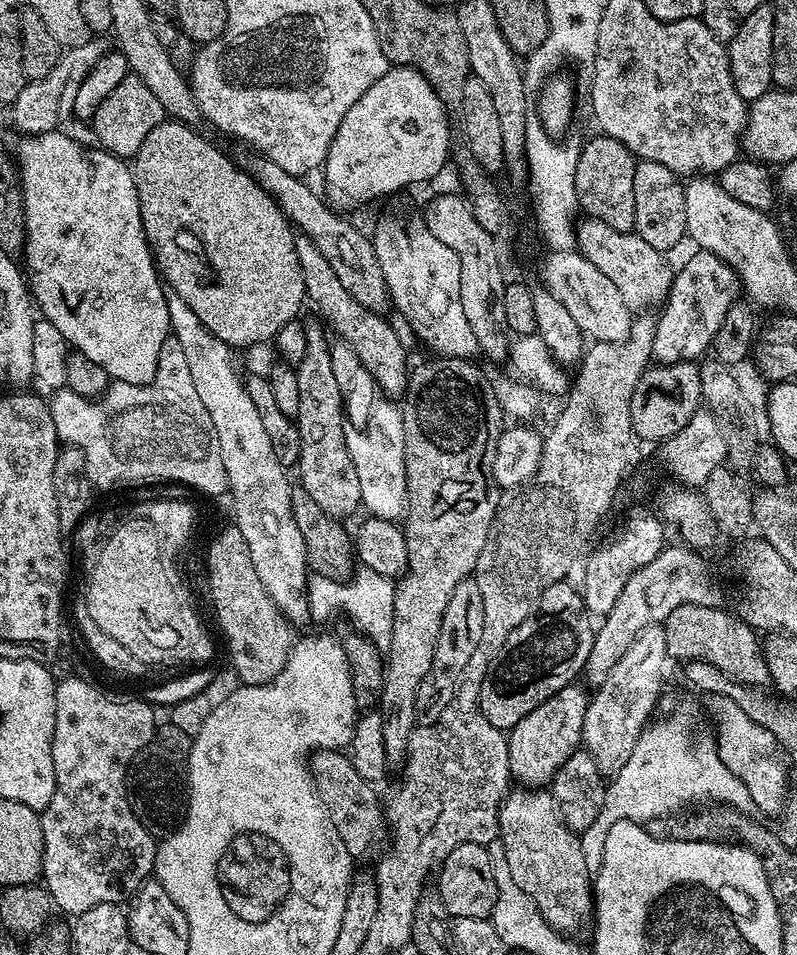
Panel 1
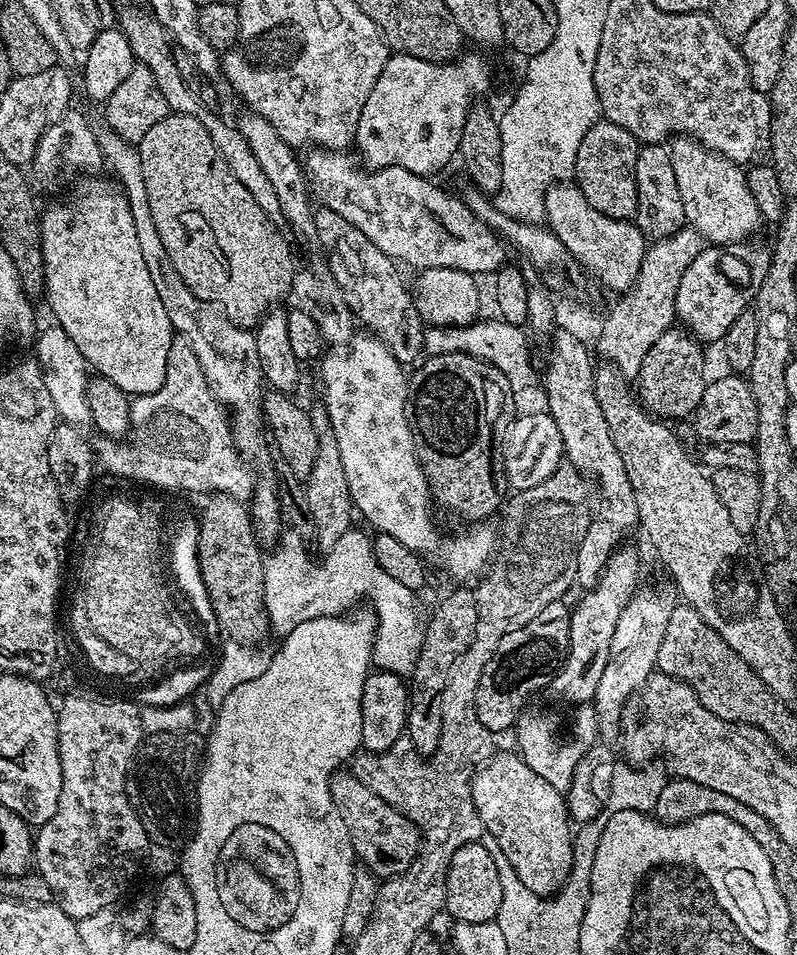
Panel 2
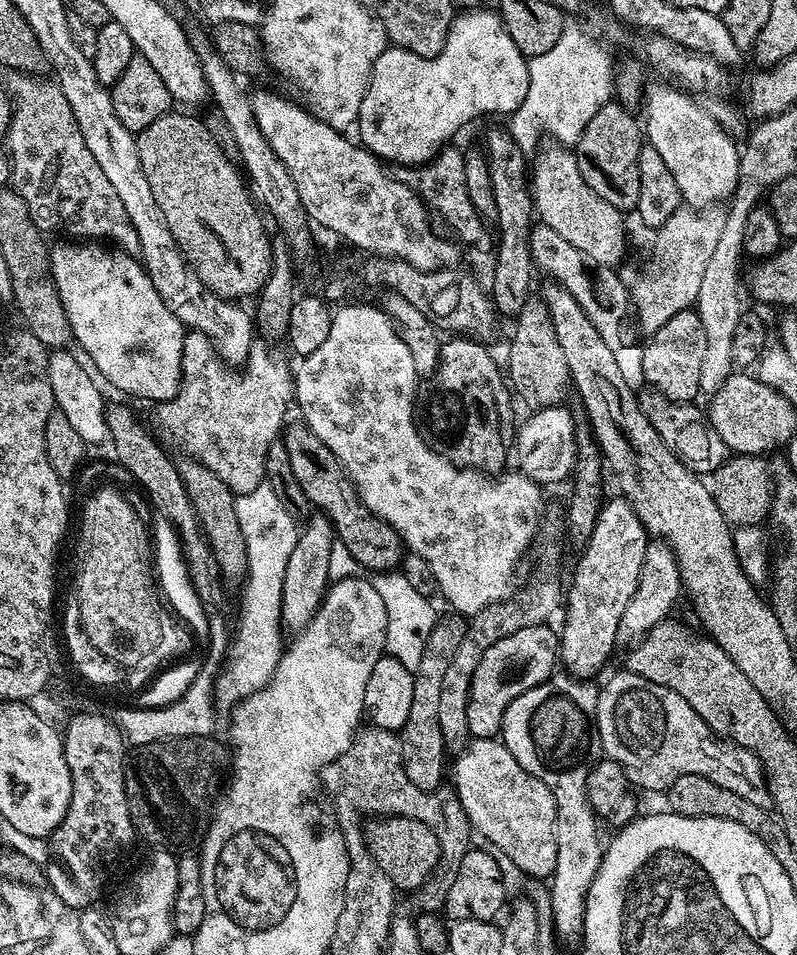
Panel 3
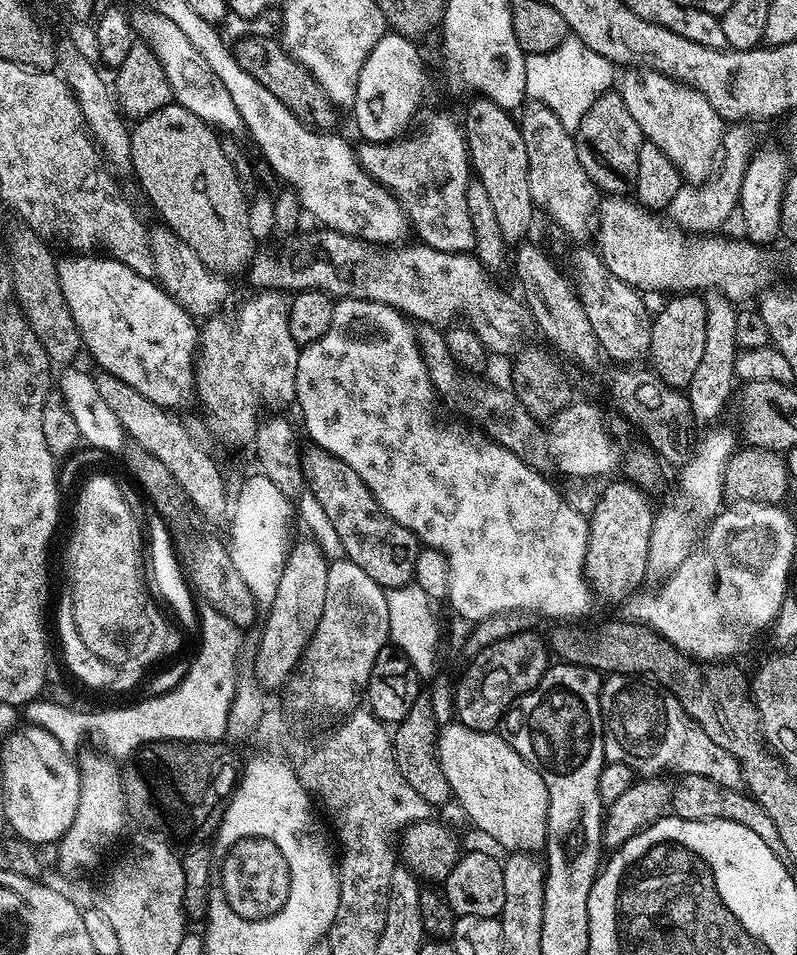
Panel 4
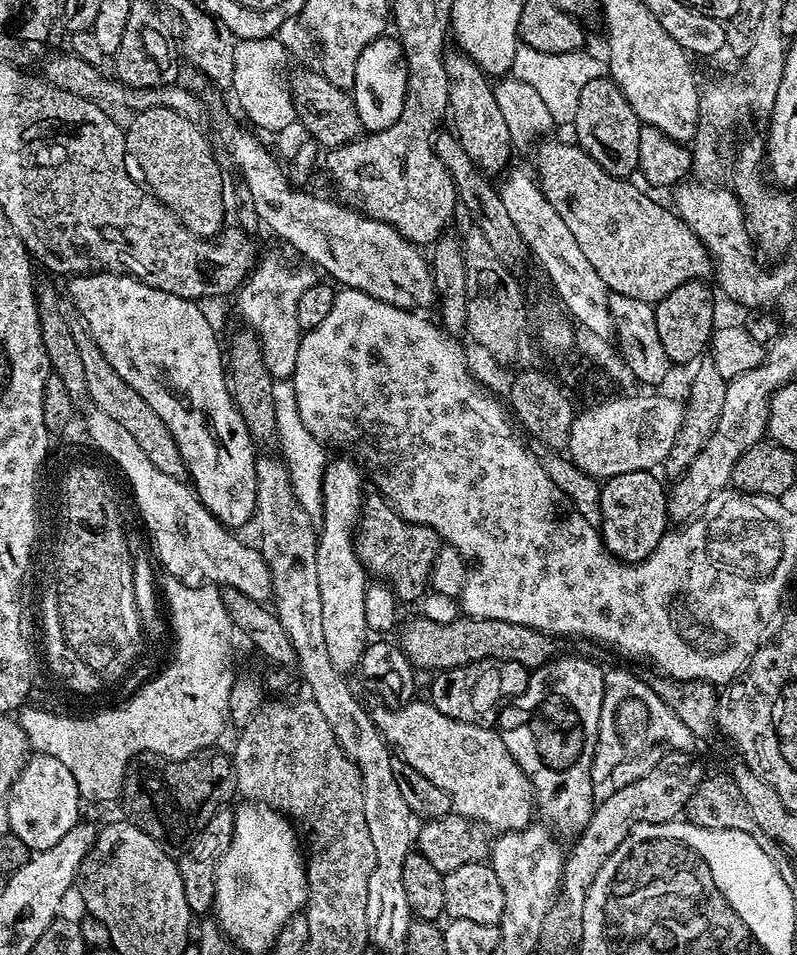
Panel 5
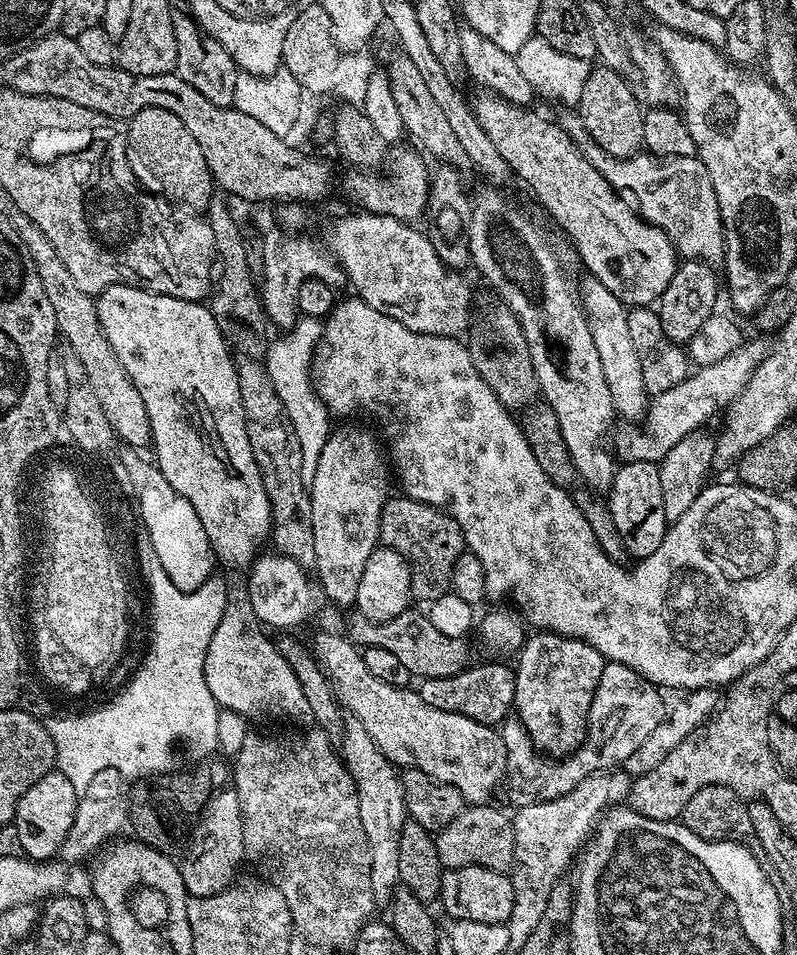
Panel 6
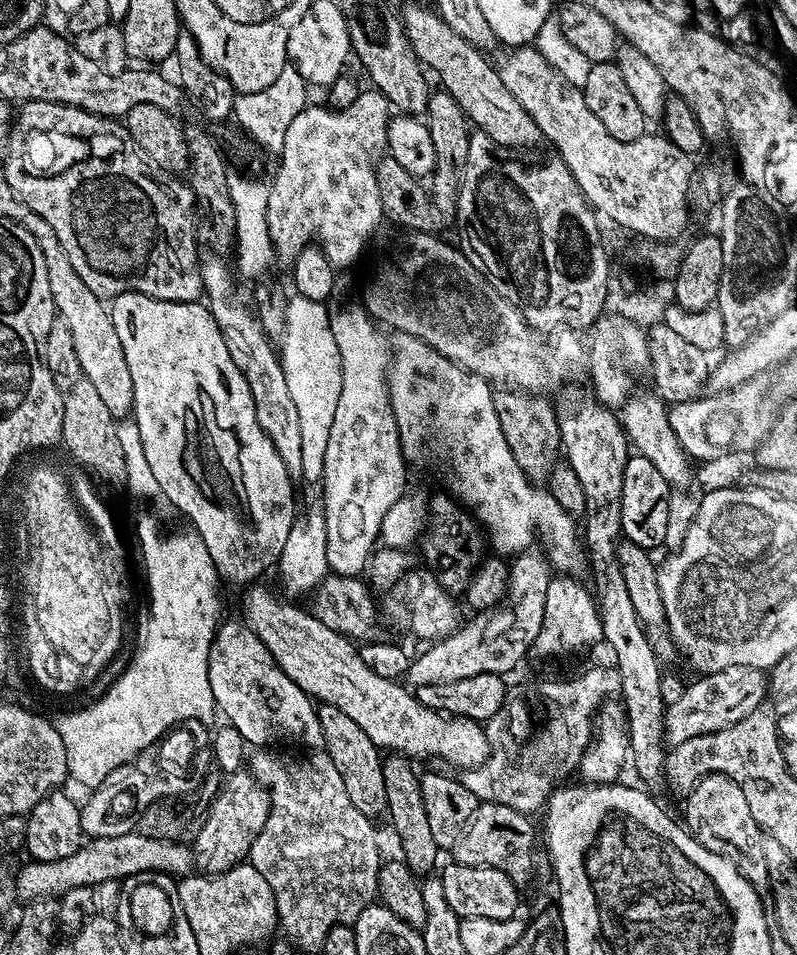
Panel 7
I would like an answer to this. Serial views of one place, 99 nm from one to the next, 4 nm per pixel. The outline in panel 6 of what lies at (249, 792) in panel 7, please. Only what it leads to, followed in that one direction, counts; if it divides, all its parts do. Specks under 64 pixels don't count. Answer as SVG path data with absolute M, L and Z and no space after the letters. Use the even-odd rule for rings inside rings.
M234 790L219 792L209 802L203 819L182 853L178 864L178 878L184 883L189 897L210 898L210 894L222 894L227 888L233 887L235 880L232 879L235 878L244 856L246 857L242 807L239 806L238 794Z

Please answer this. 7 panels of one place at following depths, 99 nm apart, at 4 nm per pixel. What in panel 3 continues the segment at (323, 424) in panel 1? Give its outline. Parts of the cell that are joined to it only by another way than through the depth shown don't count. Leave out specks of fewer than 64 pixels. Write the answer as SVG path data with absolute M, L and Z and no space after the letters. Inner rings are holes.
M323 514L312 515L307 517L303 525L300 541L290 554L290 562L286 562L286 578L282 585L281 625L289 633L292 631L292 634L303 632L304 627L316 617L316 612L320 609L320 604L330 587L328 576L331 546L334 541L332 521Z

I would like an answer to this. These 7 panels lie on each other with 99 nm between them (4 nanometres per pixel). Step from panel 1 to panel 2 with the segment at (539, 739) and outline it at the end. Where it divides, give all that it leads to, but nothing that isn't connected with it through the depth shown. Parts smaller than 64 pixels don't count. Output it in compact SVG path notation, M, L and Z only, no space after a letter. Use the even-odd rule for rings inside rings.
M621 546L613 552L611 558L606 562L602 574L598 578L596 587L585 591L584 597L577 602L576 608L571 609L570 618L570 642L568 653L559 672L550 681L550 692L553 692L565 705L592 704L598 694L598 682L602 679L602 673L606 670L606 662L610 658L610 642L614 638L614 626L618 626L618 618L622 610L630 602L630 598L636 595L640 580L640 556L629 546Z

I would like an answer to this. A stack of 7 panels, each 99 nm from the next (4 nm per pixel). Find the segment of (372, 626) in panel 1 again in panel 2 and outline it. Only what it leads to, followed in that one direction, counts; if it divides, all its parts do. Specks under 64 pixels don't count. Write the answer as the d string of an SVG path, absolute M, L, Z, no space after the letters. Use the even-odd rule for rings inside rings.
M351 528L338 538L331 551L325 553L322 564L316 564L310 556L304 559L304 622L313 621L316 617L345 615L360 603L367 602L376 614L376 638L372 644L373 665L381 671L406 678L412 674L417 664L424 641L424 622L422 616L420 620L416 600L418 596L406 586L400 585L399 581L395 581L378 565L373 554L372 541L371 535L368 536L358 528Z

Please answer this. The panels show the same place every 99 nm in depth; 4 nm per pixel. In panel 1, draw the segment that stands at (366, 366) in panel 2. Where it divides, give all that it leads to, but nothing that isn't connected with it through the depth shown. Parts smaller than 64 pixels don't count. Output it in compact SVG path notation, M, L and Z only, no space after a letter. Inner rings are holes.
M380 398L372 405L372 413L362 430L346 431L346 446L358 470L360 502L377 520L399 521L406 511L406 462L404 461L404 418L391 399Z

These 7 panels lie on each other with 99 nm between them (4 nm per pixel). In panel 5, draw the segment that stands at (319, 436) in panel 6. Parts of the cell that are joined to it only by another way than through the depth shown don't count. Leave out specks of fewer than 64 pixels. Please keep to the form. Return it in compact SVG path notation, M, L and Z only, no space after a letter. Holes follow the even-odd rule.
M280 378L273 383L274 412L276 414L276 433L280 440L280 452L284 464L290 474L290 486L294 490L294 498L310 514L314 522L319 522L324 517L324 495L322 494L322 482L324 481L324 468L328 464L330 456L325 445L320 443L310 430L306 430L306 422L302 422L302 414L298 414L298 398L294 394L294 386L291 379Z

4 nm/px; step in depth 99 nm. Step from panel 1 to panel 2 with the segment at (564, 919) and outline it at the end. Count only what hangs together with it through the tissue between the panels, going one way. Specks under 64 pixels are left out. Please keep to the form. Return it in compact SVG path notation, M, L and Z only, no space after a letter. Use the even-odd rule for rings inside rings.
M497 751L492 759L481 764L472 777L472 797L482 818L484 830L502 846L506 862L514 866L514 874L527 889L539 896L549 898L563 889L567 879L572 875L572 858L574 855L574 828L568 819L568 801L565 793L554 790L546 778L534 774L530 766L515 751Z

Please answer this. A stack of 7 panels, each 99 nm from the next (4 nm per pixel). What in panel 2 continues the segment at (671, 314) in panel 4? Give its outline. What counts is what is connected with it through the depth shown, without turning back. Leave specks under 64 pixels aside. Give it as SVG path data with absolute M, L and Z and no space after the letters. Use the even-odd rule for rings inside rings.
M676 326L669 328L667 332L662 334L662 338L658 338L658 342L654 342L654 346L650 346L650 350L646 350L646 358L642 358L642 370L636 375L634 381L634 388L638 393L641 405L651 415L665 422L680 420L683 416L691 417L702 402L702 394L704 393L704 385L706 383L706 375L704 376L704 352L702 350L704 348L701 341L696 339L692 332L688 330L679 332L678 328Z

